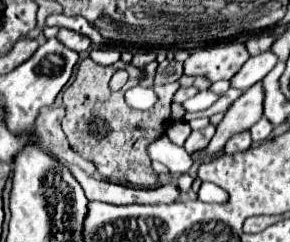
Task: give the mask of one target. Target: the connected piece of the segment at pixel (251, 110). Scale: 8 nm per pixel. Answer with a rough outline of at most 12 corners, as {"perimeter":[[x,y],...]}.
{"perimeter":[[263,83],[229,107],[201,161],[221,153],[225,141],[263,117]]}

